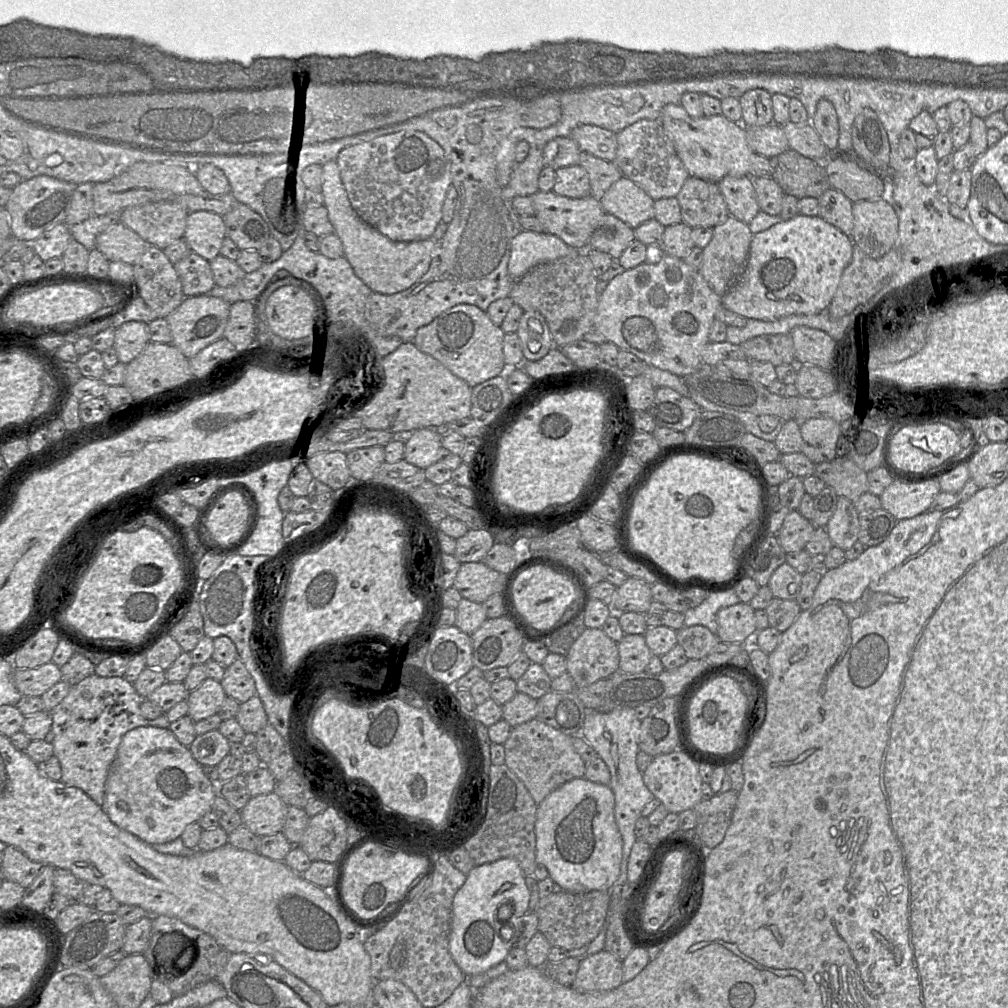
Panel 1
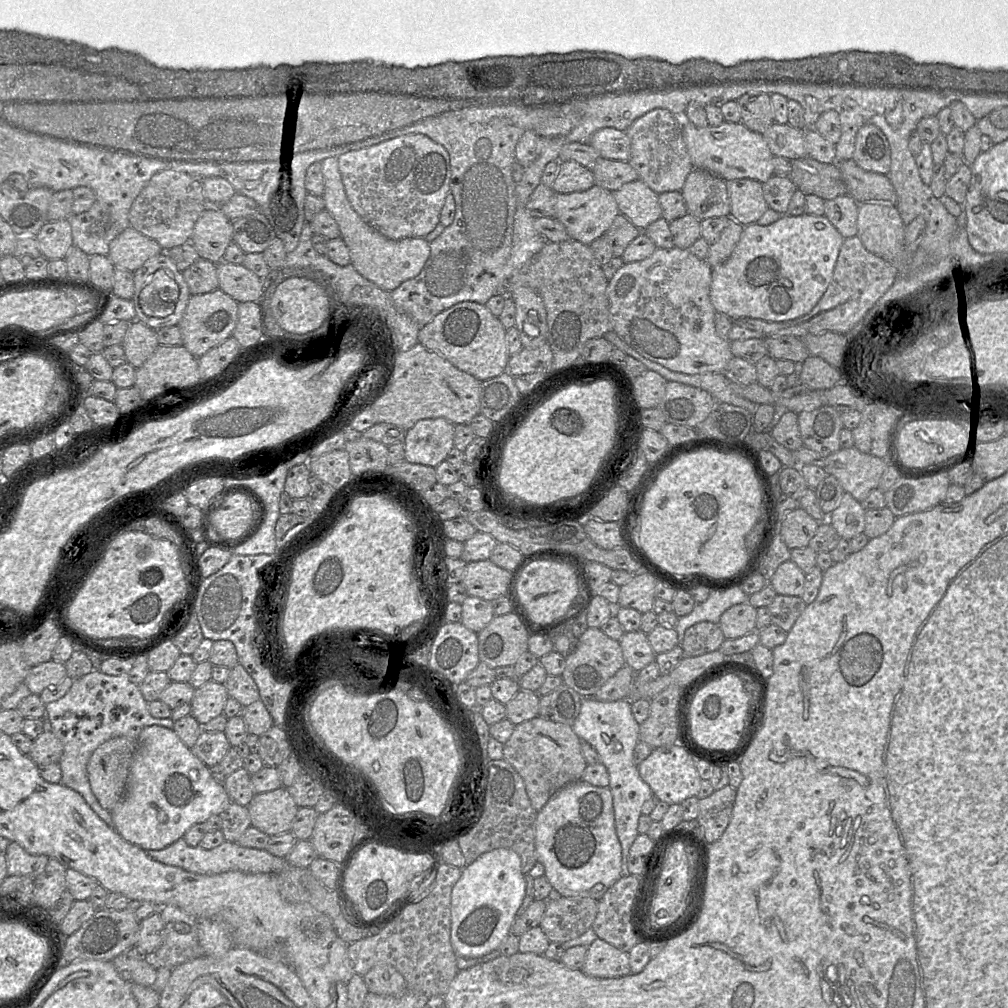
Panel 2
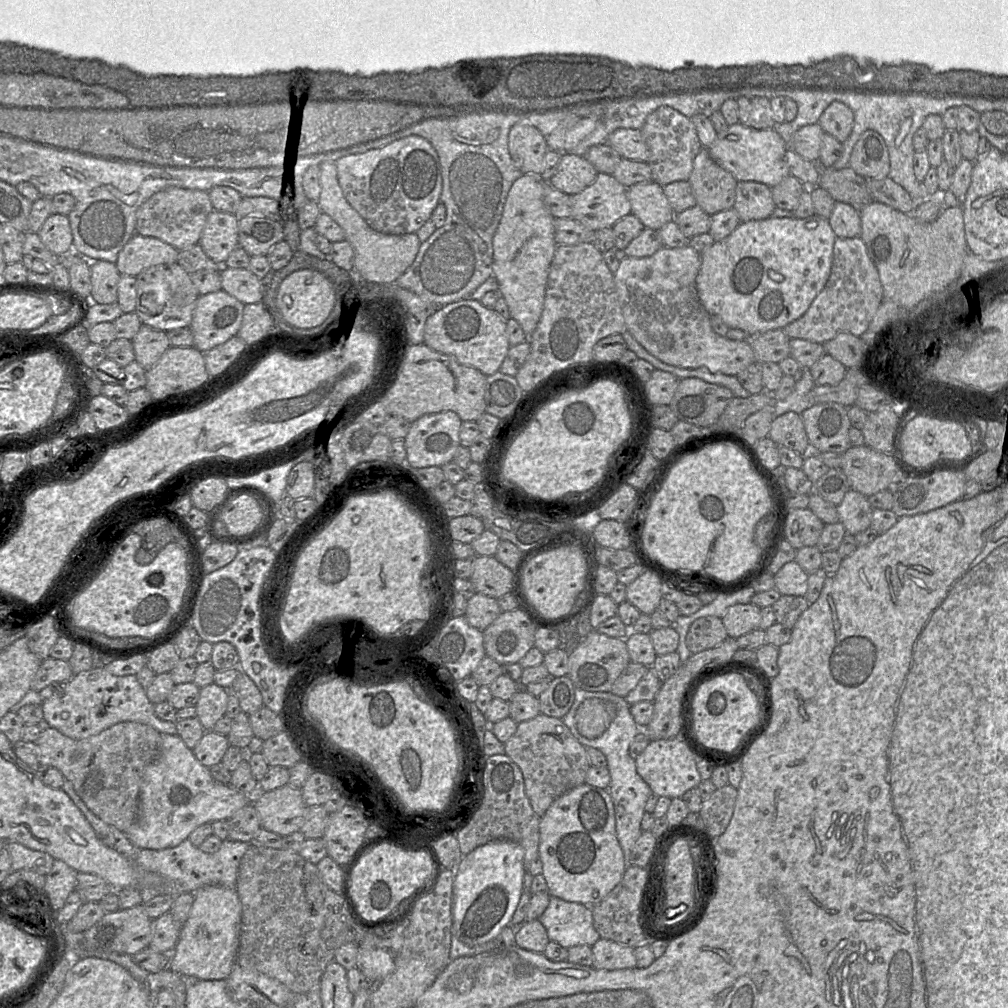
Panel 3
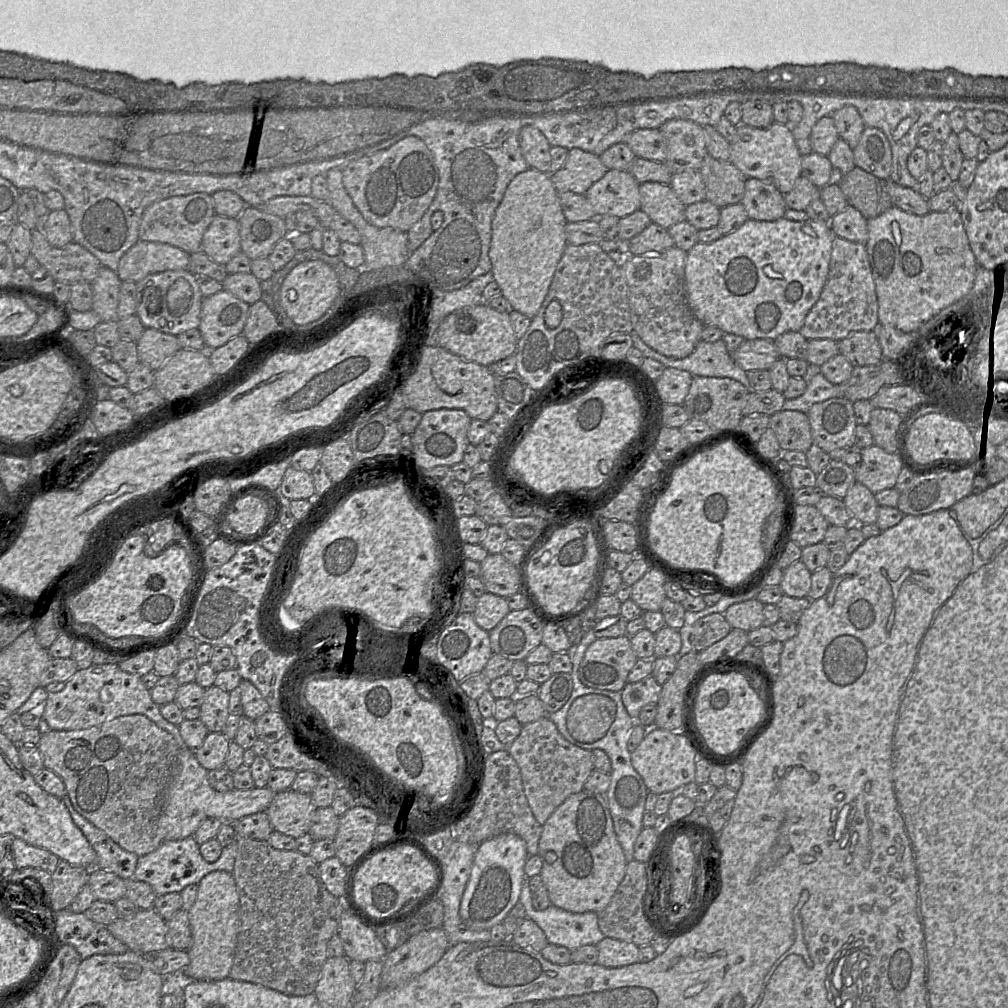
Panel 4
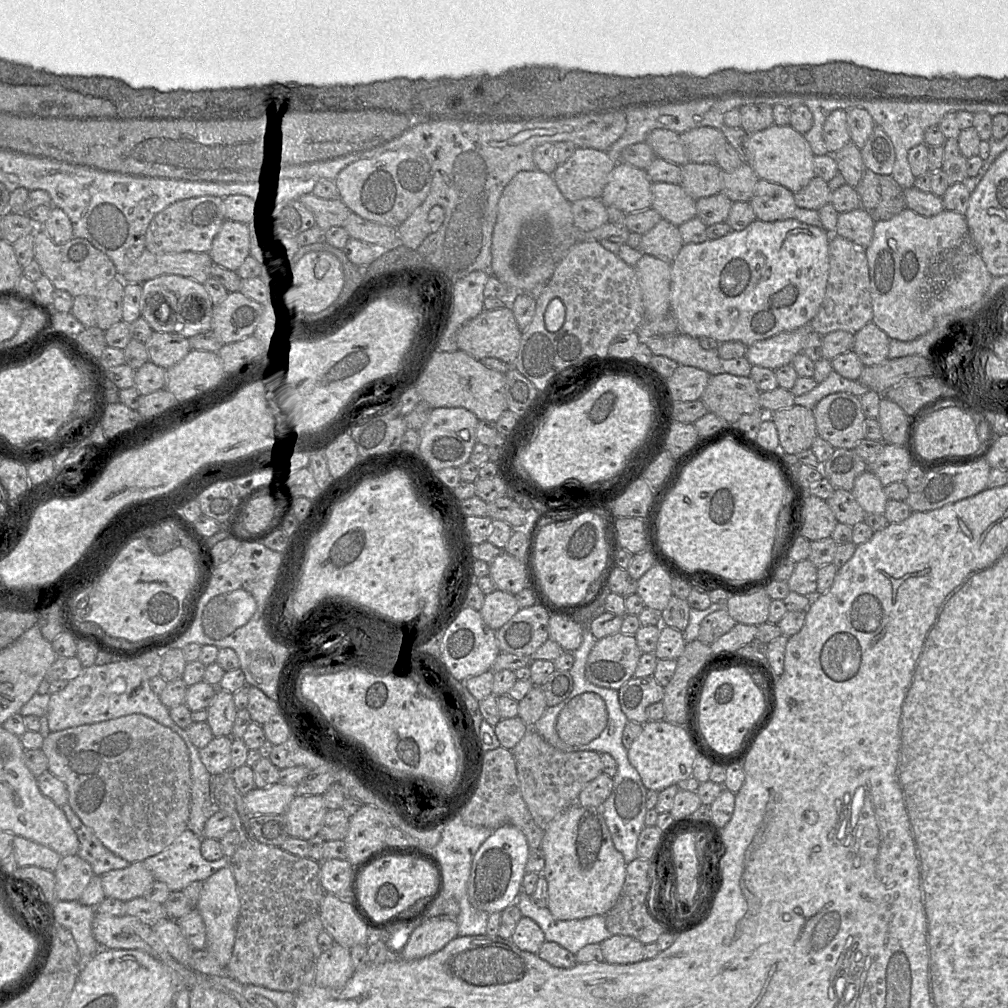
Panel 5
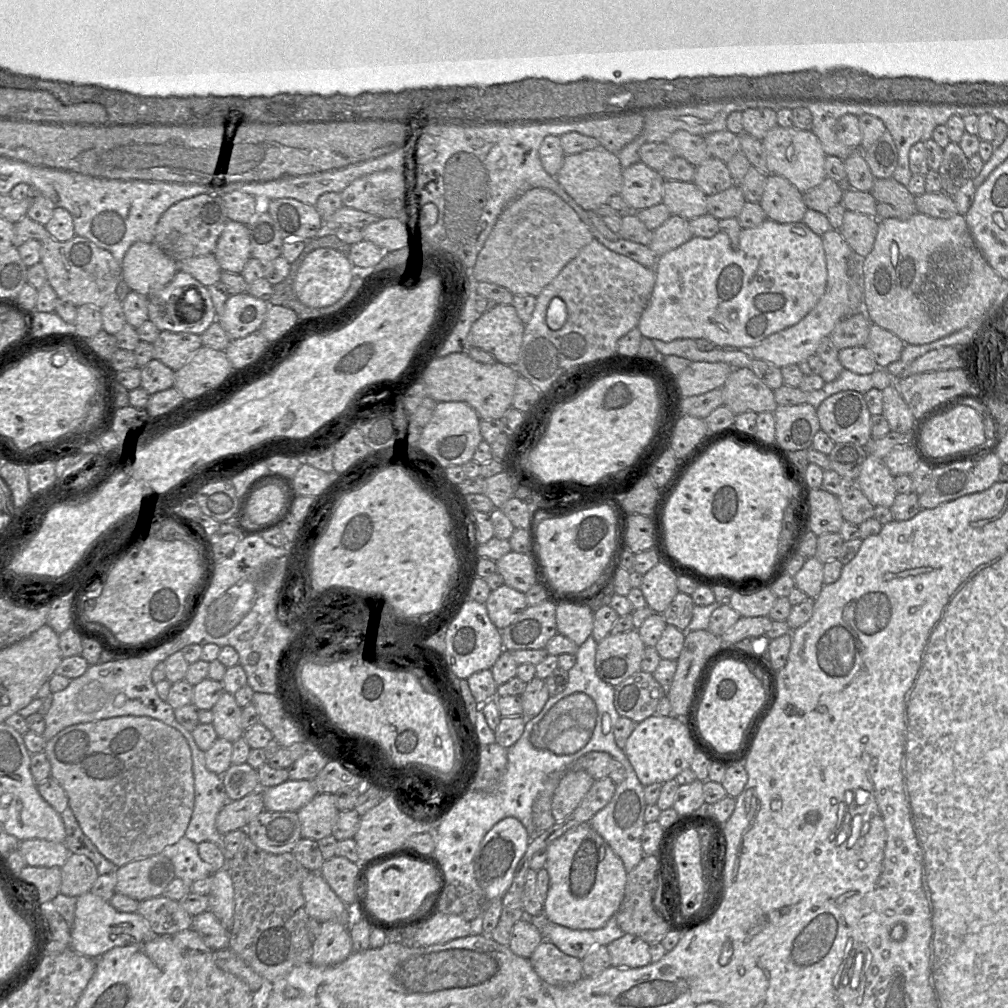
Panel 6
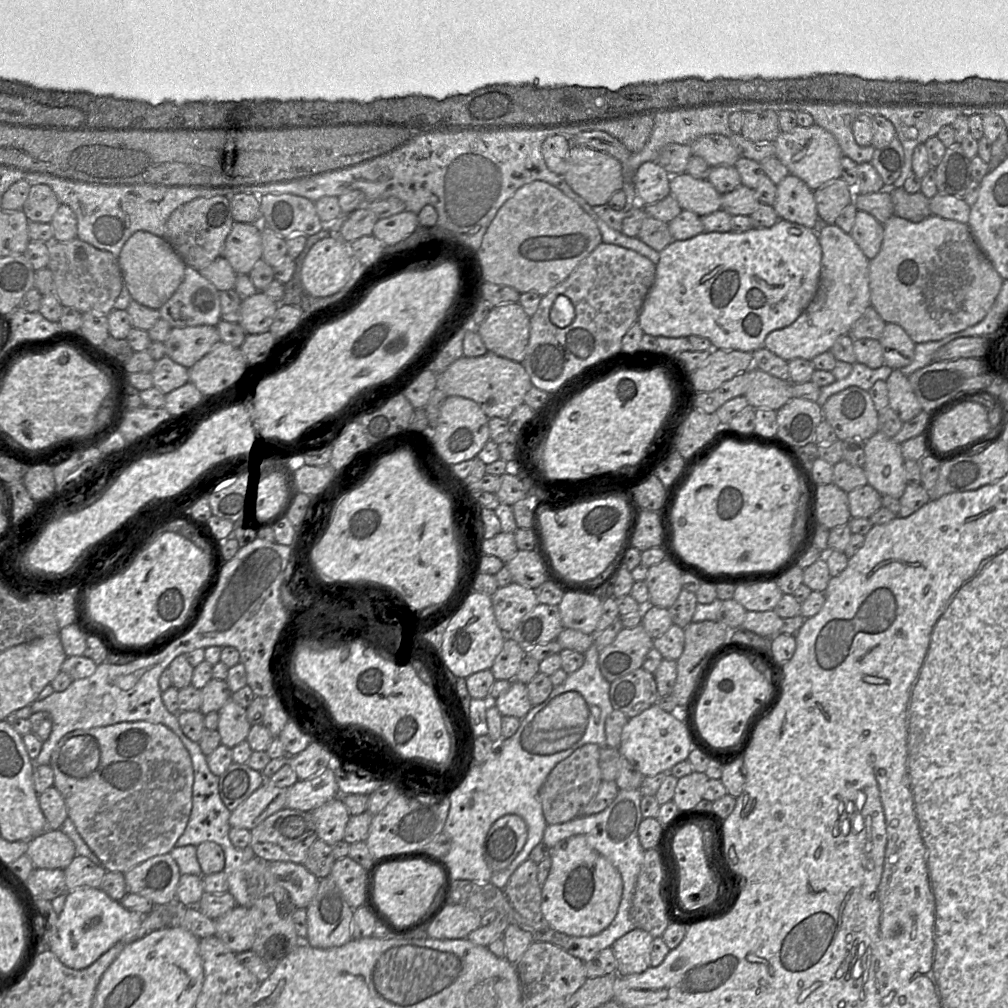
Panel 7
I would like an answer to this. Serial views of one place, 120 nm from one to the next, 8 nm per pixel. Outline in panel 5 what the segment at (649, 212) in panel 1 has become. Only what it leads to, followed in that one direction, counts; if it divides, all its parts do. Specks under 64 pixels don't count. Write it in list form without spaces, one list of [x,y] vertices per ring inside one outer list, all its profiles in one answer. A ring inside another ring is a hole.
[[[667,182],[652,183],[652,208],[664,220],[679,227],[696,217],[696,200],[679,184]]]

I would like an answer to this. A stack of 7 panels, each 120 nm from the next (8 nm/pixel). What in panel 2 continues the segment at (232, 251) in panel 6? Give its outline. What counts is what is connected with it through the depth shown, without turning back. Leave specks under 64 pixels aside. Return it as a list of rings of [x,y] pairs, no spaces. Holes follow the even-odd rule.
[[[208,205],[195,222],[190,242],[199,258],[217,264],[223,260],[224,252],[232,242],[232,221],[219,206]]]

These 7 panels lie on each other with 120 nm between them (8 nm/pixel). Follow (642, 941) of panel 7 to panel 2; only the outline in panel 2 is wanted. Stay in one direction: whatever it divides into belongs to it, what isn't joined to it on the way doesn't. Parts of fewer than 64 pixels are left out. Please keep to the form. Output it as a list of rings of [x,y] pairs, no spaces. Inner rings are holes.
[[[597,938],[588,947],[582,970],[597,978],[617,978],[631,974],[629,954]]]

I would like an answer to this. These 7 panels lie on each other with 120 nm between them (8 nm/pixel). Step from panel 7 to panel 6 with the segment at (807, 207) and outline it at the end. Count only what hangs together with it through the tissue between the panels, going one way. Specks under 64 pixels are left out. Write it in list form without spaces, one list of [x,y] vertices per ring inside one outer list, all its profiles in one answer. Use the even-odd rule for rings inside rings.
[[[767,175],[759,203],[767,219],[778,223],[802,222],[807,206],[801,193],[789,180],[779,175]]]

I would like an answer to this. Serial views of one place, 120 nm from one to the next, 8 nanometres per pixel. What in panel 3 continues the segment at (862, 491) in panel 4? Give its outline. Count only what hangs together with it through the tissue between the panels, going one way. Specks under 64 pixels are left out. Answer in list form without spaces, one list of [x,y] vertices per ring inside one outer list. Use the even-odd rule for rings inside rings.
[[[850,489],[837,506],[839,522],[848,534],[856,535],[870,527],[873,509],[865,495]]]

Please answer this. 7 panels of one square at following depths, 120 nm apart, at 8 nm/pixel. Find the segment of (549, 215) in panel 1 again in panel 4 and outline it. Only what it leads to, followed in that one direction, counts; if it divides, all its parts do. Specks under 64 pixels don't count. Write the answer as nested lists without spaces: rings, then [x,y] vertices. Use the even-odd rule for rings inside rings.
[[[611,169],[584,194],[591,204],[595,217],[611,215],[623,218],[641,209],[639,183],[629,171]]]

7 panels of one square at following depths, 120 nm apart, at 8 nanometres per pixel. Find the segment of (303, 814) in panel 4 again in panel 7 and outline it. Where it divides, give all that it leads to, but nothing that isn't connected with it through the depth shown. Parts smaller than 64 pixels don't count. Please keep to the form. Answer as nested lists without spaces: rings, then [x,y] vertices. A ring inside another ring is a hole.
[[[340,796],[327,801],[310,813],[318,839],[330,846],[343,840],[350,814]]]

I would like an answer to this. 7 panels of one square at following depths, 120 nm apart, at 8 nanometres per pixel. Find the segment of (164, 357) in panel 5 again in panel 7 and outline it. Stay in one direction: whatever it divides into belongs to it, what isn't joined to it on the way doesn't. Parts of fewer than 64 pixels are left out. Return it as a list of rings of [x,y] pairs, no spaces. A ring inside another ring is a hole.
[[[197,325],[171,328],[163,343],[166,356],[189,369],[219,341],[216,326]]]

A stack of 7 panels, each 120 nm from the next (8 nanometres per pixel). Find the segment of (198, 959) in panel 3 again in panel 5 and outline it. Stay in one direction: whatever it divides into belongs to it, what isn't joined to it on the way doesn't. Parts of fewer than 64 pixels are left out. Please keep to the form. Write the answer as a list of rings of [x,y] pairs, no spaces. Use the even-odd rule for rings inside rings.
[[[226,866],[212,874],[203,882],[195,909],[202,916],[206,928],[206,950],[223,967],[227,967],[235,943],[238,917],[240,913],[239,894],[231,867]]]

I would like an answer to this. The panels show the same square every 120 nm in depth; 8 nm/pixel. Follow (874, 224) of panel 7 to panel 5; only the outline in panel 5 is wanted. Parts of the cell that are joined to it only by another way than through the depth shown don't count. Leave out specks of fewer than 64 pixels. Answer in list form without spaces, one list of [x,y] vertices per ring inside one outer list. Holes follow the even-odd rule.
[[[859,208],[839,213],[834,234],[866,248],[872,241],[874,224],[875,221],[871,216],[863,208]]]

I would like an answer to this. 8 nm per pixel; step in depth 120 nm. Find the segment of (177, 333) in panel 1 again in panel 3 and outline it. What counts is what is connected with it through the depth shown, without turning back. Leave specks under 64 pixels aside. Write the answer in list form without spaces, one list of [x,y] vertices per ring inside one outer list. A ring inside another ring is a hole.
[[[222,289],[199,295],[189,328],[194,347],[205,353],[237,335],[244,304]]]

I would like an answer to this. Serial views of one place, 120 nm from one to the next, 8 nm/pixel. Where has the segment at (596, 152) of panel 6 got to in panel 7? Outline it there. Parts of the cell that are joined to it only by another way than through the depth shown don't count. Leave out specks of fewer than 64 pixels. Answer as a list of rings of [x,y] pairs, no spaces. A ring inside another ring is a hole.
[[[571,146],[568,152],[568,169],[563,175],[571,189],[592,207],[607,204],[612,195],[624,184],[623,164],[615,157],[598,150]]]

